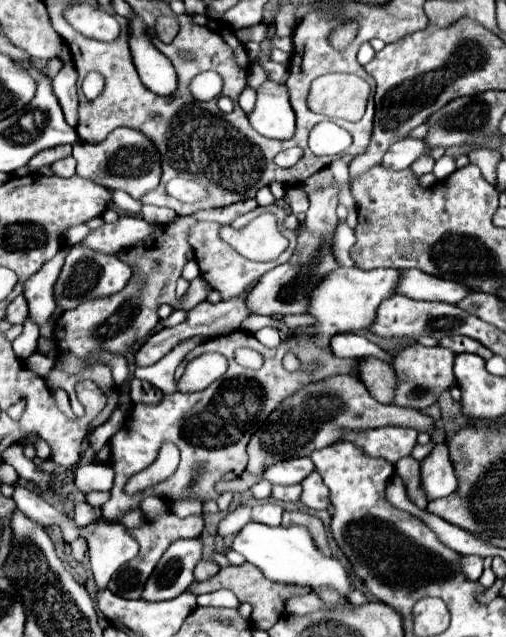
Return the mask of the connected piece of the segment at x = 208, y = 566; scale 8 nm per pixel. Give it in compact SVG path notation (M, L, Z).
M199 562L197 566L195 566L195 572L193 572L193 576L195 576L195 580L207 580L207 578L211 578L215 572L219 570L219 566L215 564L215 562Z

